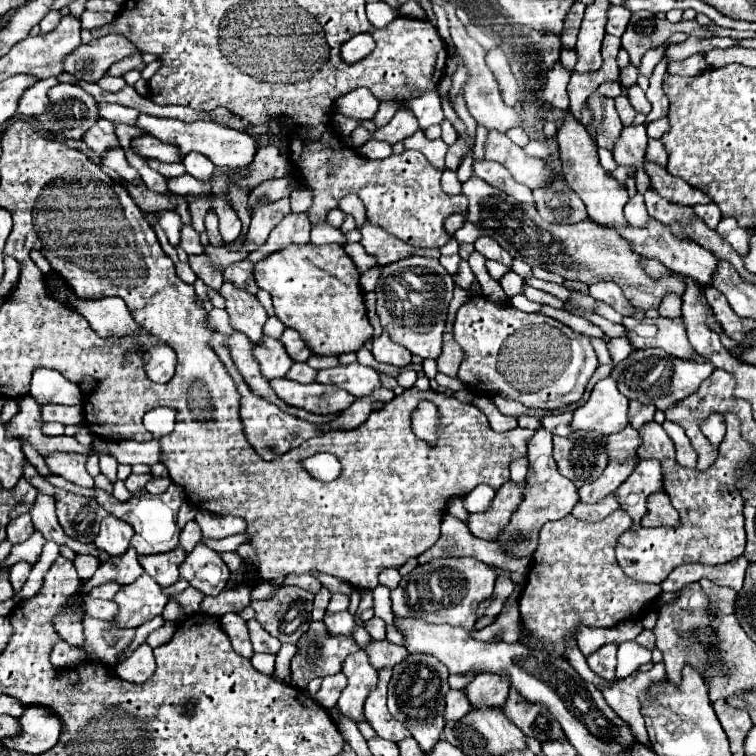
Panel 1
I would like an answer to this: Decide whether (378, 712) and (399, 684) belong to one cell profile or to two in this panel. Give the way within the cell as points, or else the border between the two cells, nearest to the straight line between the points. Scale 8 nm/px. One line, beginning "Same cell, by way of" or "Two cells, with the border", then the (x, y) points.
Two cells, with the border (390, 679), (387, 686), (388, 709), (395, 720), (406, 726), (410, 736)

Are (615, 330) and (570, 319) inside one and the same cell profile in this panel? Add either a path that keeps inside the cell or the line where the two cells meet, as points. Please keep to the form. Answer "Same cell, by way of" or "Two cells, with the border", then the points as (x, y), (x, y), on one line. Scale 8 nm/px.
Two cells, with the border (574, 312), (576, 315), (587, 317), (592, 323), (594, 323), (594, 325), (598, 325), (598, 327), (601, 327), (604, 330), (605, 335)

